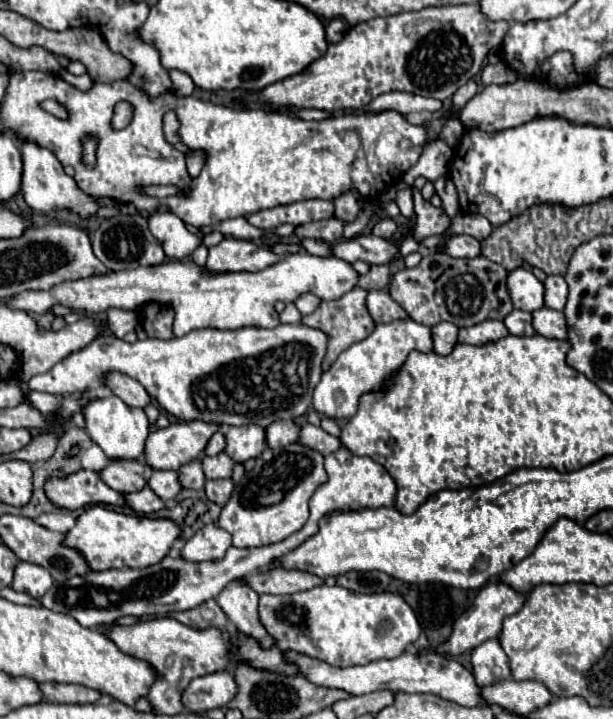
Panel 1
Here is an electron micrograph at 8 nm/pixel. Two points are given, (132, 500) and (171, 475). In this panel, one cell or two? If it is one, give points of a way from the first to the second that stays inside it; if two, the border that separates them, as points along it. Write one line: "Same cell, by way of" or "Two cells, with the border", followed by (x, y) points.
Two cells, with the border (146, 485), (149, 486), (149, 488), (151, 488), (152, 493), (156, 494), (156, 497), (161, 498), (161, 500), (164, 500), (167, 504)

